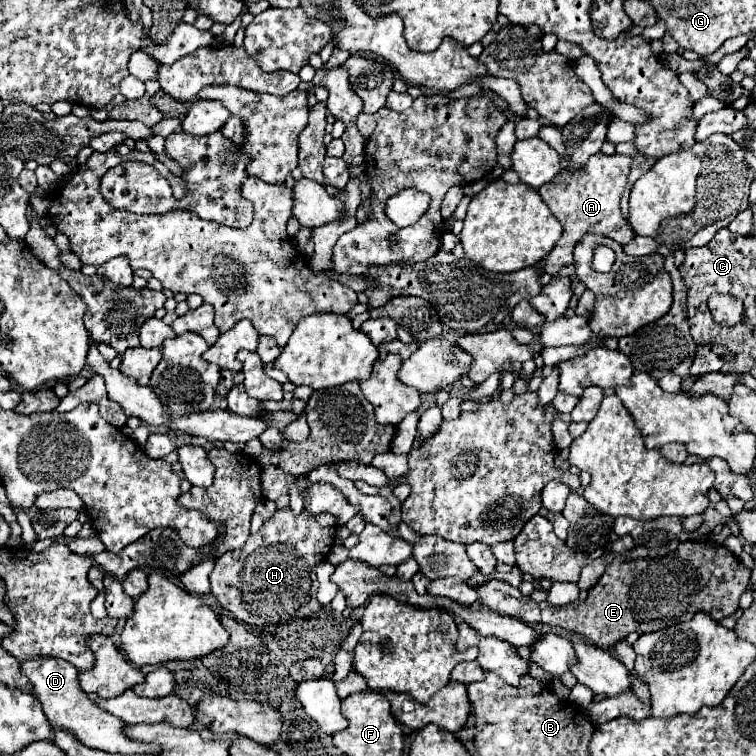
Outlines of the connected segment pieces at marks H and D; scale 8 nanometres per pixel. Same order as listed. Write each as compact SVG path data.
M291 509L277 511L263 523L259 533L247 539L241 549L223 553L215 559L211 593L217 597L223 609L249 625L269 625L283 623L285 619L295 621L311 617L323 607L315 597L315 567L327 559L333 547L335 525L337 521L331 513L309 515L303 511L293 515Z
M33 657L21 663L21 673L29 679L33 695L41 701L43 713L53 729L63 729L71 733L79 743L121 755L135 755L135 753L157 753L157 745L143 745L139 741L131 741L123 735L123 721L109 715L107 711L99 709L85 691L81 691L77 681L77 669L67 661L55 661L49 657Z

